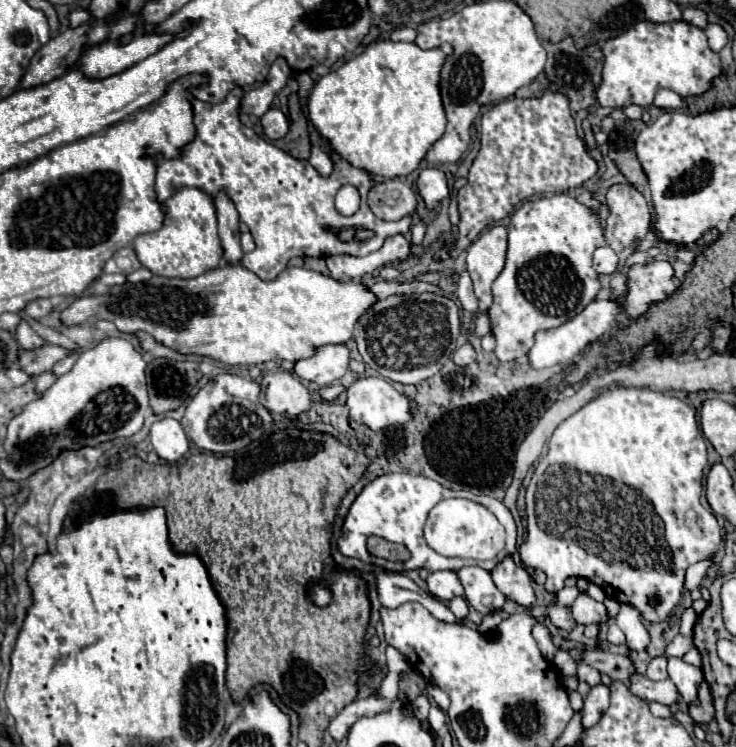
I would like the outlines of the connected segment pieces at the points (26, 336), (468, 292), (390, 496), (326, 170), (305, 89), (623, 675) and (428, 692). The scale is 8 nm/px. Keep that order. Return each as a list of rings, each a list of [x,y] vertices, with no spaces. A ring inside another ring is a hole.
[[[22,320],[16,328],[16,340],[20,344],[20,348],[24,350],[34,350],[34,348],[40,348],[44,344],[44,340],[30,328],[30,324],[26,320]]]
[[[466,270],[460,272],[460,278],[456,282],[456,296],[458,296],[458,300],[460,300],[464,310],[476,314],[478,304],[476,304],[476,296],[474,296],[474,290],[472,290],[472,280],[470,280]]]
[[[386,474],[386,476],[380,476],[376,478],[374,482],[366,484],[364,490],[360,492],[360,496],[354,500],[354,504],[350,506],[350,512],[346,516],[346,522],[344,522],[344,528],[342,528],[342,536],[338,540],[338,548],[344,556],[352,556],[352,558],[360,558],[362,562],[368,562],[368,564],[374,564],[374,566],[382,566],[386,570],[392,570],[392,572],[402,572],[402,570],[416,570],[416,568],[426,568],[430,572],[436,572],[436,570],[460,570],[464,566],[464,560],[462,558],[446,558],[446,556],[440,556],[438,552],[434,552],[426,540],[424,540],[424,522],[426,522],[426,516],[428,512],[444,498],[454,498],[454,496],[462,496],[462,498],[470,498],[474,502],[480,502],[482,506],[486,506],[498,520],[500,524],[506,528],[506,546],[504,550],[496,556],[496,560],[486,560],[486,562],[476,562],[480,564],[484,570],[492,570],[504,556],[516,552],[516,522],[510,514],[510,510],[496,498],[492,496],[476,496],[472,492],[466,492],[466,490],[450,490],[446,486],[442,486],[440,482],[436,480],[430,480],[430,478],[424,478],[424,476],[414,476],[414,474]],[[370,534],[376,534],[376,536],[382,536],[386,538],[388,542],[396,542],[396,544],[404,544],[410,554],[412,554],[412,562],[388,562],[384,558],[374,558],[368,550],[366,550],[366,538]]]
[[[312,146],[310,152],[310,164],[324,176],[328,176],[332,172],[332,160],[328,158],[328,154],[320,148],[320,146]]]
[[[300,72],[300,74],[296,74],[296,80],[300,82],[300,100],[304,102],[306,100],[306,96],[308,96],[308,92],[310,92],[310,88],[312,88],[312,78],[306,74],[306,72]]]
[[[586,650],[584,652],[584,662],[596,668],[598,672],[608,674],[612,680],[620,680],[628,686],[628,680],[636,674],[634,662],[626,654],[610,654],[610,652],[600,652],[600,650]]]
[[[430,684],[423,692],[422,695],[432,697],[439,708],[446,712],[450,706],[450,698],[446,692],[435,685]]]

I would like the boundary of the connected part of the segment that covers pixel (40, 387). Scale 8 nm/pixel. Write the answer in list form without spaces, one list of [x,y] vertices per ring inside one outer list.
[[[44,372],[36,378],[36,391],[38,394],[43,394],[56,381],[54,372]]]

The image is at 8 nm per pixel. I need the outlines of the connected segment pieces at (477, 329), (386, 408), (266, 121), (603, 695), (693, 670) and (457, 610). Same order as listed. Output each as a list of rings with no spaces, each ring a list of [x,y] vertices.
[[[478,312],[478,314],[474,316],[474,334],[476,334],[476,336],[484,336],[484,334],[488,334],[488,332],[490,332],[488,316],[482,314],[482,312]]]
[[[362,376],[358,378],[350,388],[348,388],[348,400],[346,400],[348,408],[350,408],[350,416],[356,422],[362,422],[366,426],[370,426],[372,430],[380,430],[380,428],[390,428],[390,426],[398,426],[404,424],[412,418],[410,414],[410,404],[408,398],[400,392],[396,392],[392,388],[392,384],[384,378],[372,378],[372,376]]]
[[[270,108],[262,116],[262,128],[270,140],[280,140],[288,134],[288,118],[282,114],[282,110]]]
[[[596,684],[592,686],[592,690],[588,692],[586,700],[584,700],[584,716],[582,716],[582,726],[590,728],[598,722],[598,718],[606,712],[610,704],[610,688],[606,684]]]
[[[670,658],[668,660],[668,676],[670,680],[676,684],[682,700],[690,706],[690,704],[700,704],[698,700],[698,688],[700,688],[700,682],[704,680],[700,668],[696,666],[690,666],[686,662],[682,662],[680,658]]]
[[[452,598],[450,602],[448,602],[448,608],[454,612],[454,616],[458,618],[458,620],[462,620],[462,618],[466,618],[466,614],[468,614],[468,604],[466,604],[466,600],[464,598]]]

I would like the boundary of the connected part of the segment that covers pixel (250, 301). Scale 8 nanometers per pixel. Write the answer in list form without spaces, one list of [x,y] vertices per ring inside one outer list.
[[[224,264],[204,272],[198,278],[162,278],[152,276],[148,282],[126,282],[114,286],[110,294],[104,296],[82,296],[70,304],[62,314],[62,322],[68,328],[94,324],[100,318],[112,320],[120,332],[150,332],[160,344],[174,348],[182,354],[200,354],[214,358],[222,364],[244,364],[258,366],[270,360],[304,360],[316,352],[316,348],[326,344],[346,344],[352,338],[356,320],[368,312],[368,308],[378,298],[362,282],[340,282],[332,276],[306,270],[306,268],[286,268],[274,280],[260,280],[254,272],[238,264]]]

